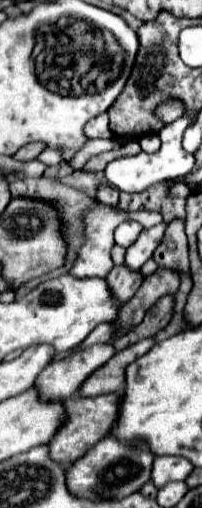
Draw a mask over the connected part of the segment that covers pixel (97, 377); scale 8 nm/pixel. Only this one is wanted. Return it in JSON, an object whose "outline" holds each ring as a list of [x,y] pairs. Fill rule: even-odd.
{"outline":[[[145,338],[109,358],[101,368],[97,368],[79,388],[79,396],[101,396],[109,392],[119,392],[125,384],[125,368],[143,356],[153,346],[153,338]]]}

